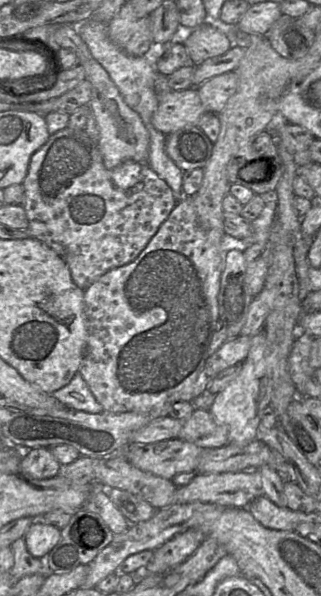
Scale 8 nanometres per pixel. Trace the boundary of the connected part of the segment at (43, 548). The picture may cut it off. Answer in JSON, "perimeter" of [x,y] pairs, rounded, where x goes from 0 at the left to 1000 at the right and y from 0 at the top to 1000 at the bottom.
{"perimeter":[[[109,872],[75,898],[81,916],[100,933],[140,938],[190,903],[190,888],[128,872]]]}

